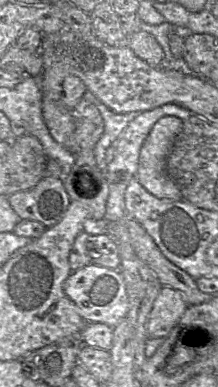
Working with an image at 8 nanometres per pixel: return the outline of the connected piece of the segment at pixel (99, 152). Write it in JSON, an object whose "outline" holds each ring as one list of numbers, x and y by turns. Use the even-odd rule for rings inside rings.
{"outline":[[96,101,96,108,100,112,103,122,103,133,95,145,94,155,99,170,105,173,108,162,106,162,106,152,115,143,122,131,139,113,117,113,109,109,101,101]]}

